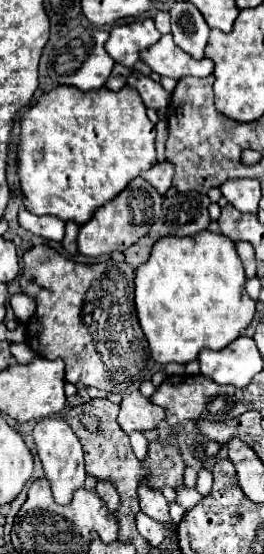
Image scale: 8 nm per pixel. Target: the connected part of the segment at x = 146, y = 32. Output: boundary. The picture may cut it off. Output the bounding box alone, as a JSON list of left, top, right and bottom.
[105,19,161,75]

